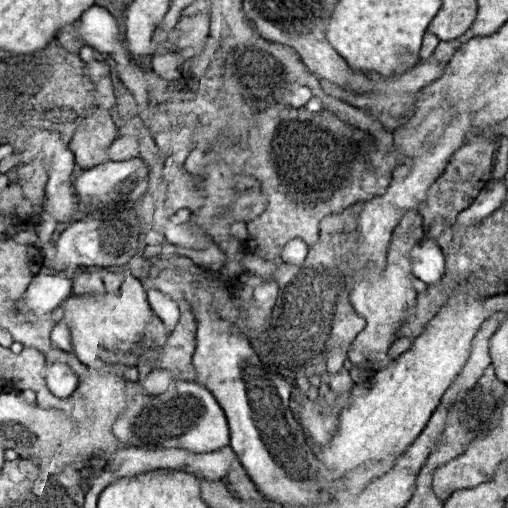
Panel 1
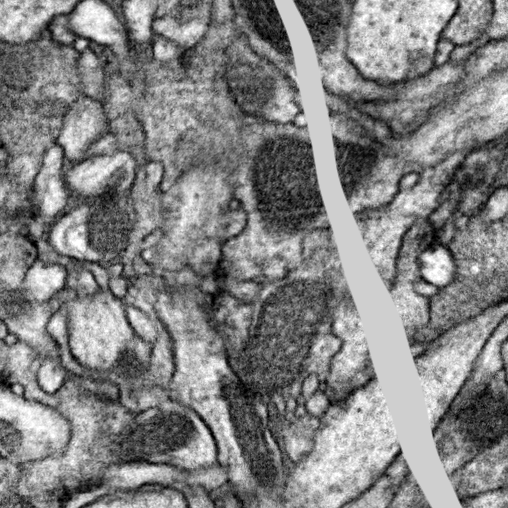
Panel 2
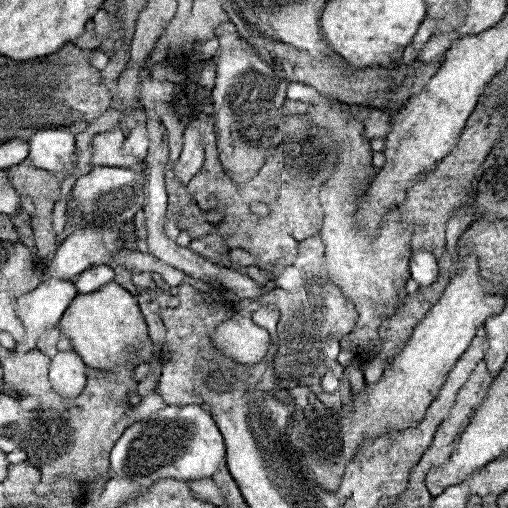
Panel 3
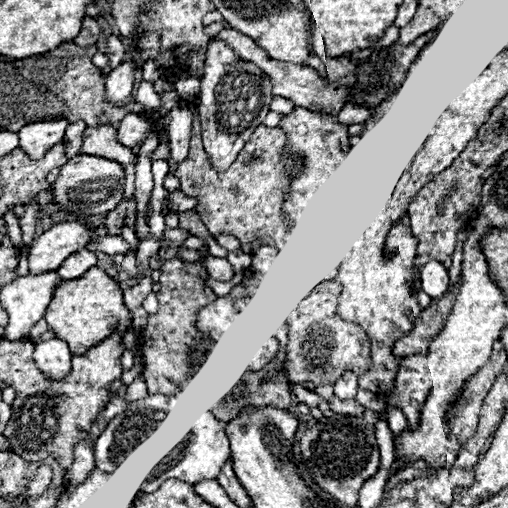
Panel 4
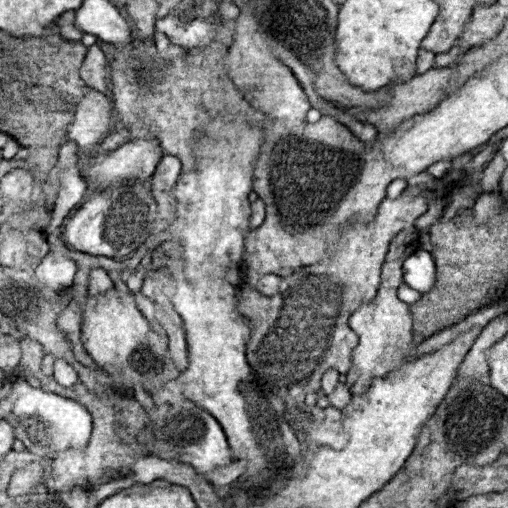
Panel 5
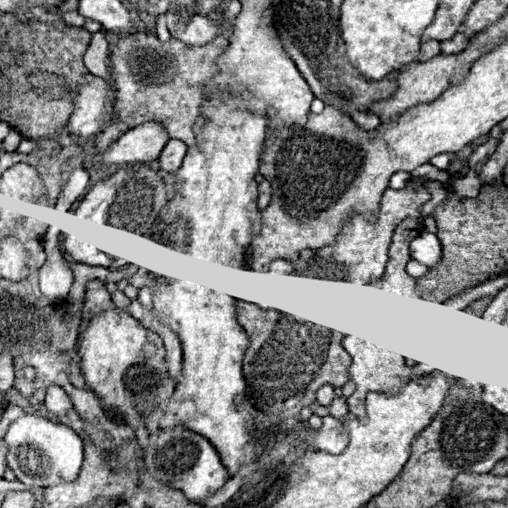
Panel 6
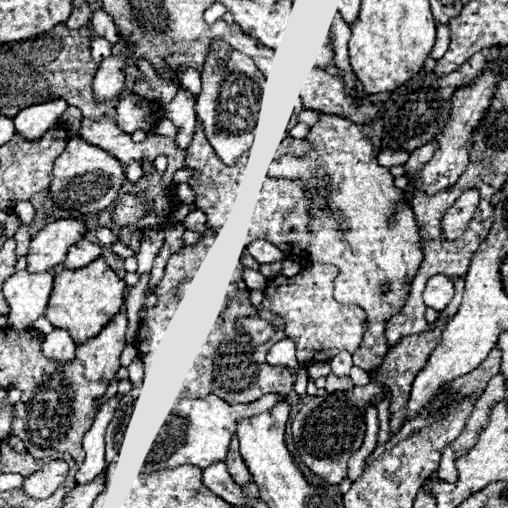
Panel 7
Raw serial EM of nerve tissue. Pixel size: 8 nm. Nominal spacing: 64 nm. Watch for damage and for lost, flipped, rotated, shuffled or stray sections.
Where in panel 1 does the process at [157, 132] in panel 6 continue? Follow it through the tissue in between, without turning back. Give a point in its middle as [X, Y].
[109, 183]

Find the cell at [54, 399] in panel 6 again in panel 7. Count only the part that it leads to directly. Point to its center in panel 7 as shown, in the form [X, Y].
[59, 347]

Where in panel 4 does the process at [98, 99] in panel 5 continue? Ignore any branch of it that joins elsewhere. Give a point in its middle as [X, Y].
[98, 141]

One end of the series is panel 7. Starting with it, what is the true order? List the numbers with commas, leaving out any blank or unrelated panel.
7, 4, 3, 1, 2, 5, 6

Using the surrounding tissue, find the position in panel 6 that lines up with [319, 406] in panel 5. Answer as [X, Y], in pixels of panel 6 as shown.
[316, 415]

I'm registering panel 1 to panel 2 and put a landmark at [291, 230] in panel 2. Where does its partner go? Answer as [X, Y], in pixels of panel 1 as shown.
[308, 213]

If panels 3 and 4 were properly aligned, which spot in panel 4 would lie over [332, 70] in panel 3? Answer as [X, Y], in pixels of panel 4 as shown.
[316, 82]

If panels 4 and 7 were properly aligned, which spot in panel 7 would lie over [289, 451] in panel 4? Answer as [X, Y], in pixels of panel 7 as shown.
[286, 433]

